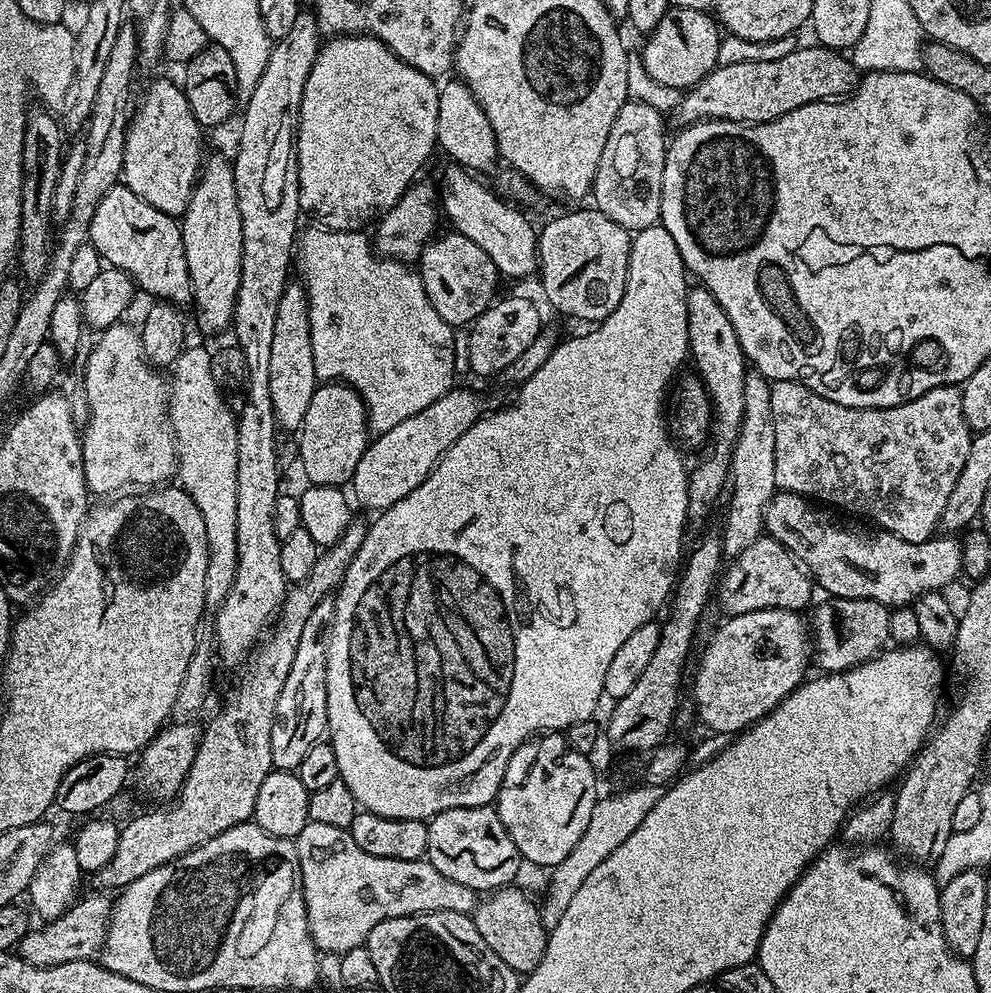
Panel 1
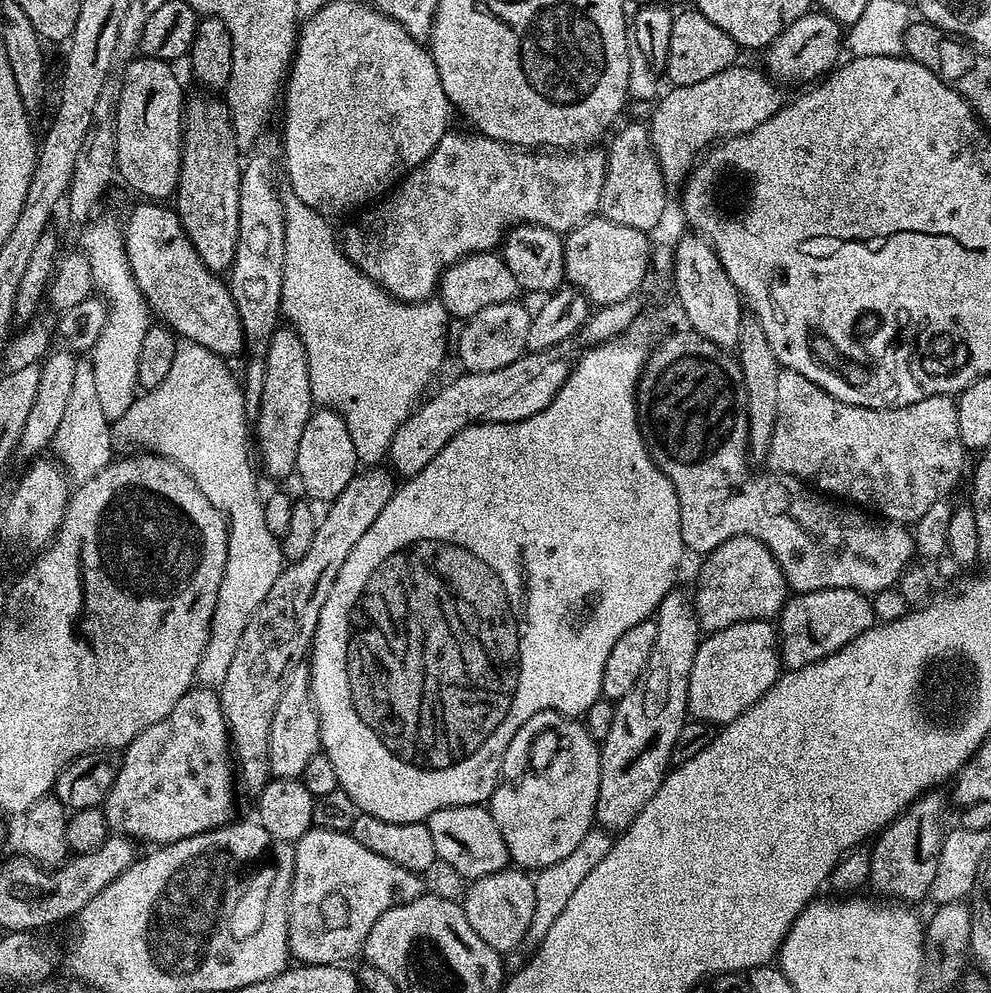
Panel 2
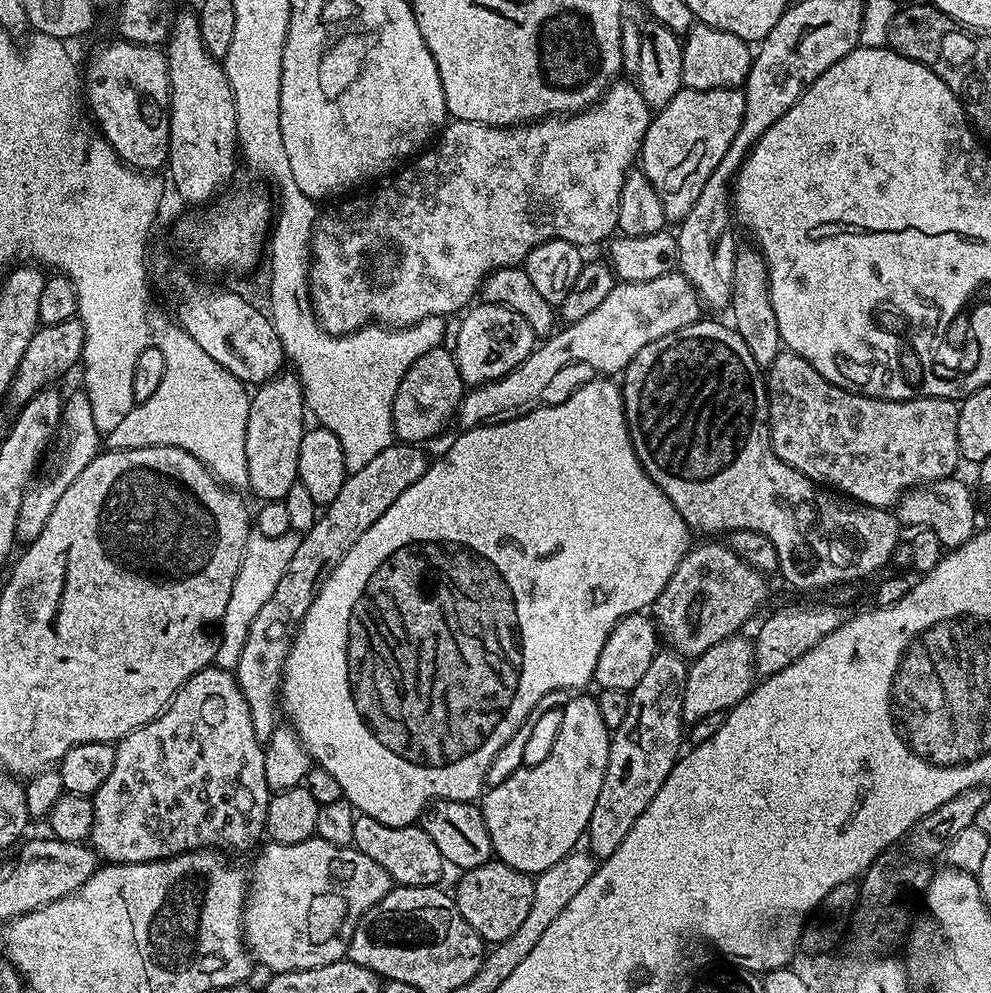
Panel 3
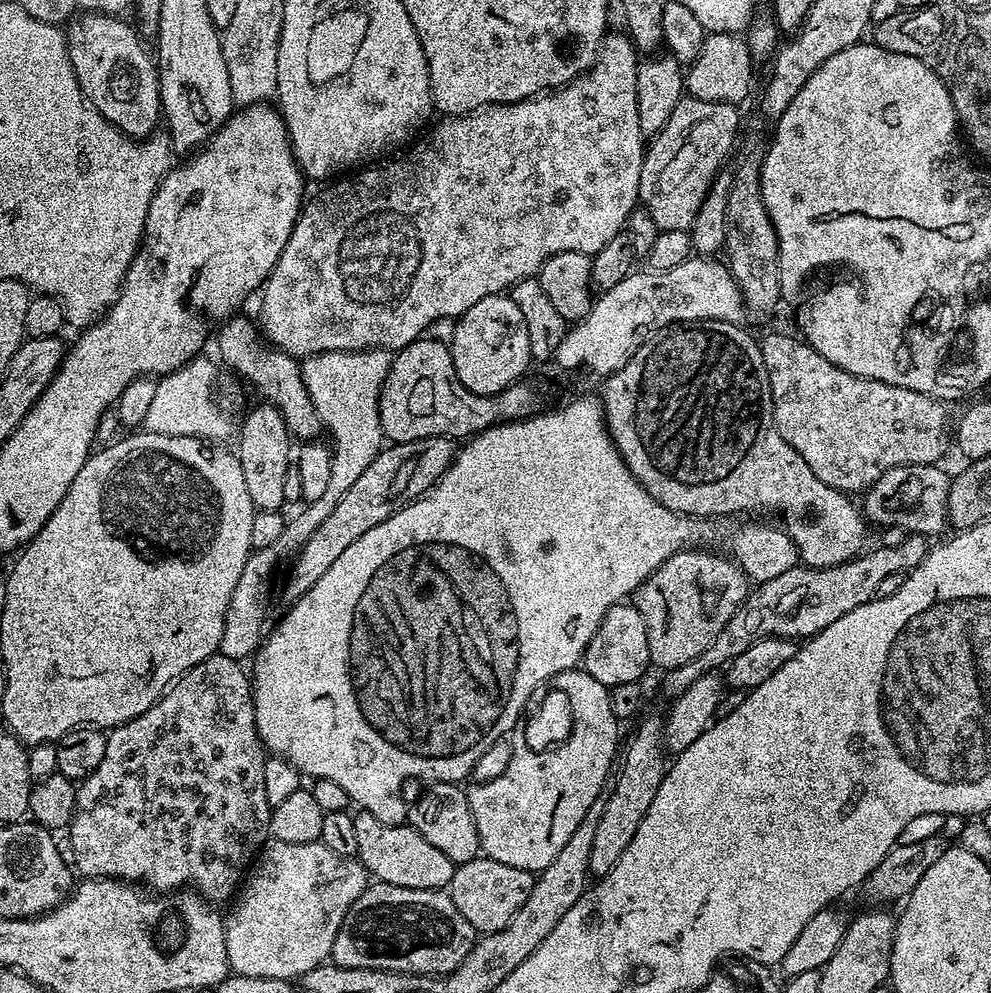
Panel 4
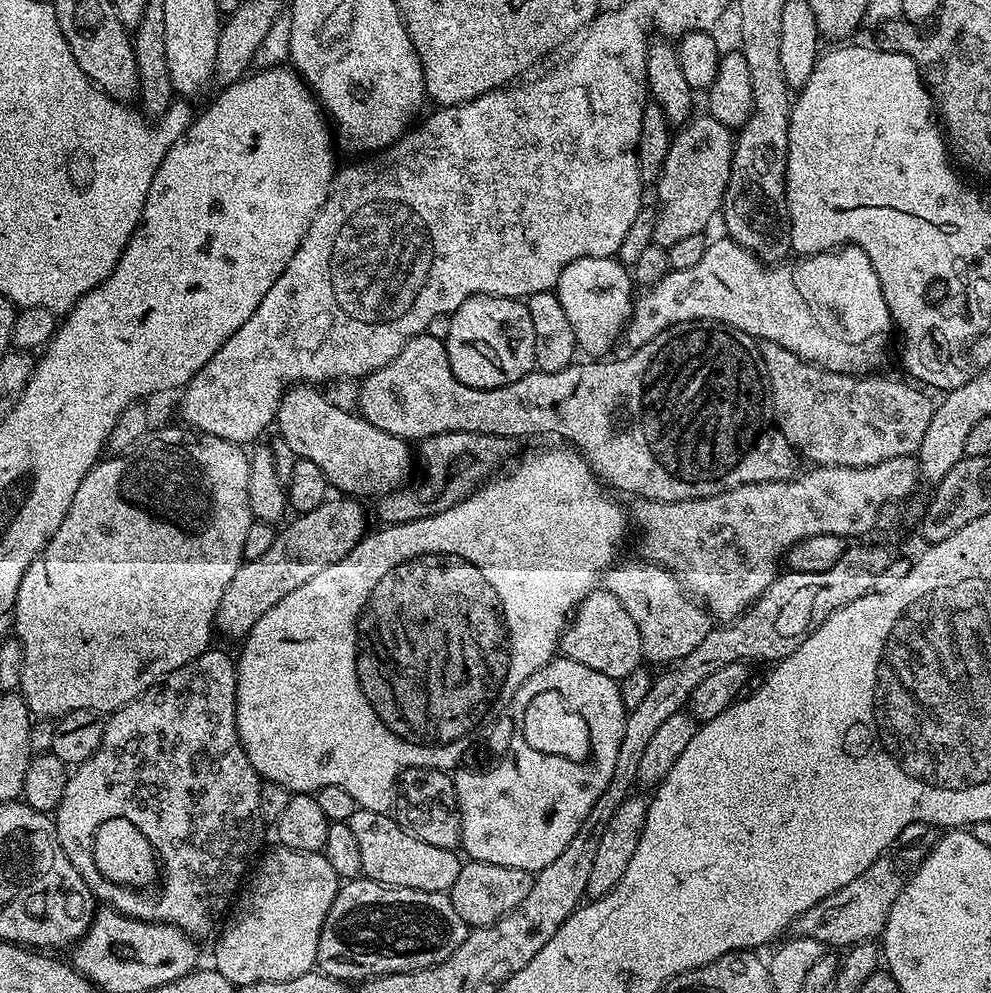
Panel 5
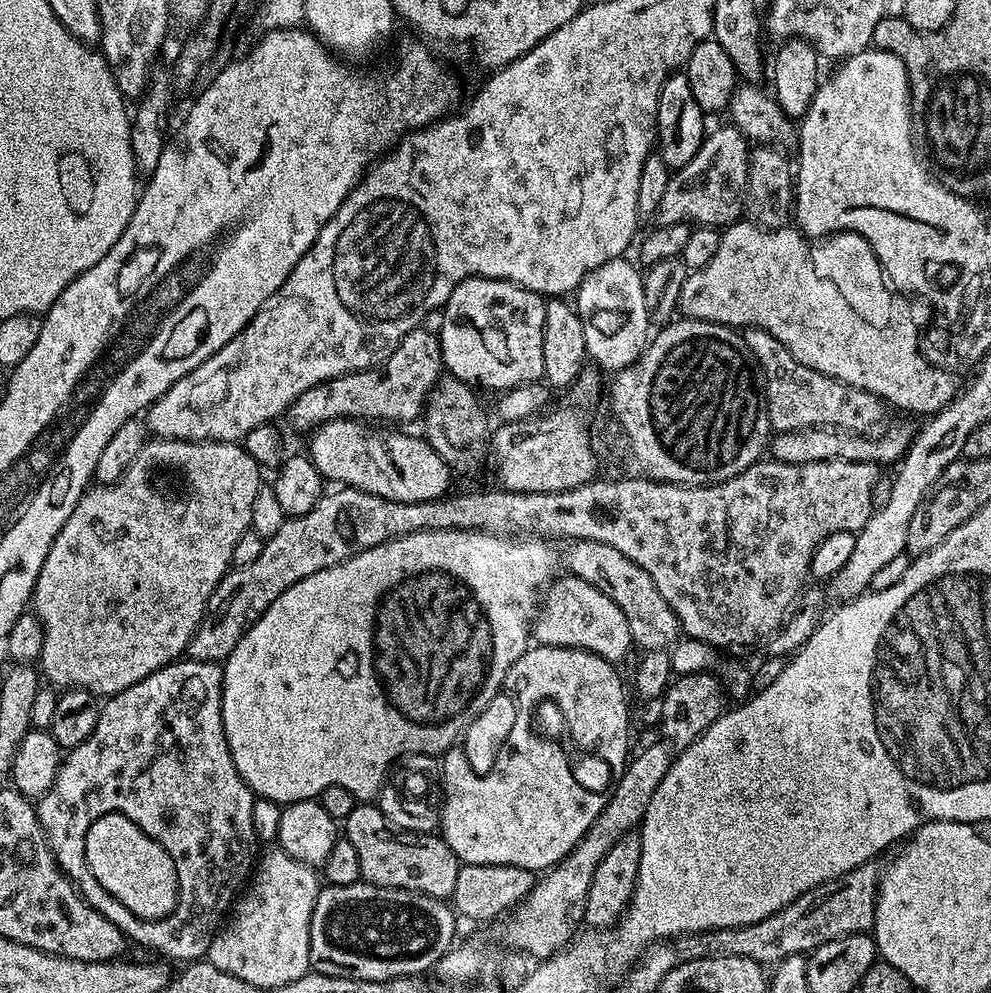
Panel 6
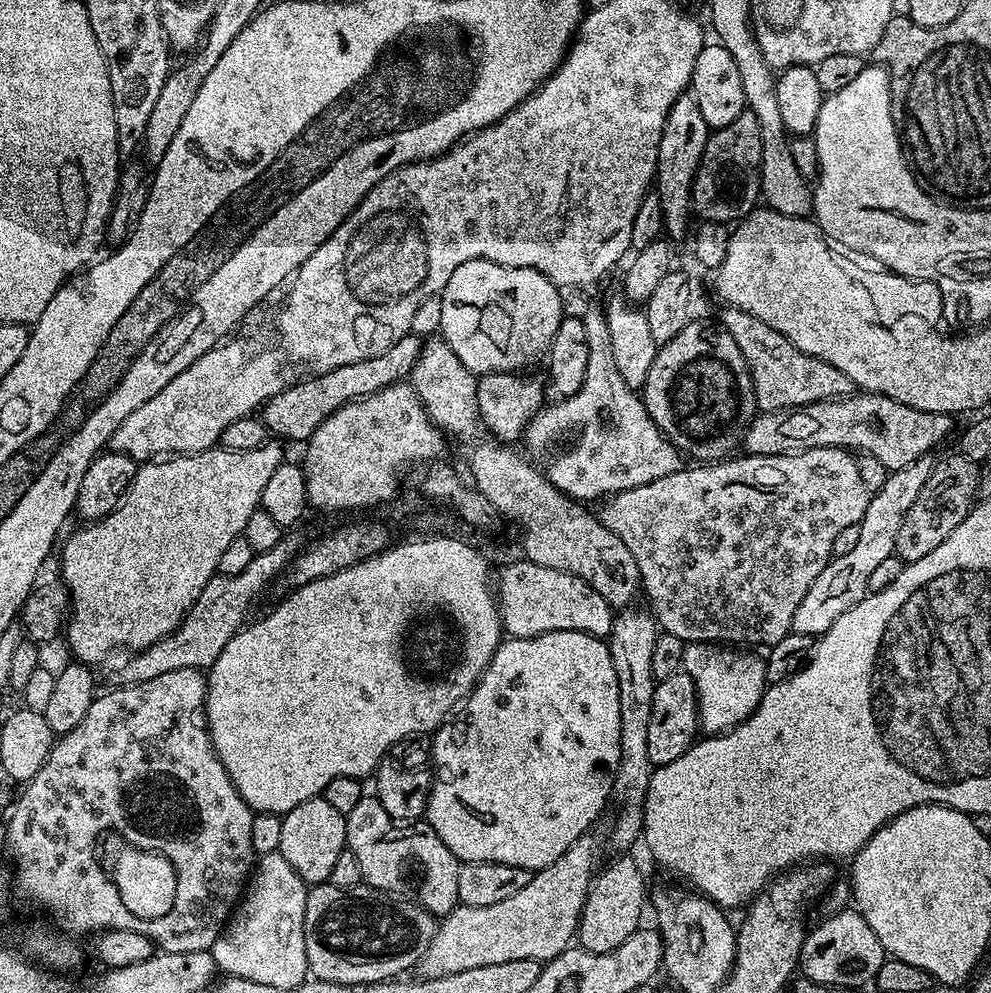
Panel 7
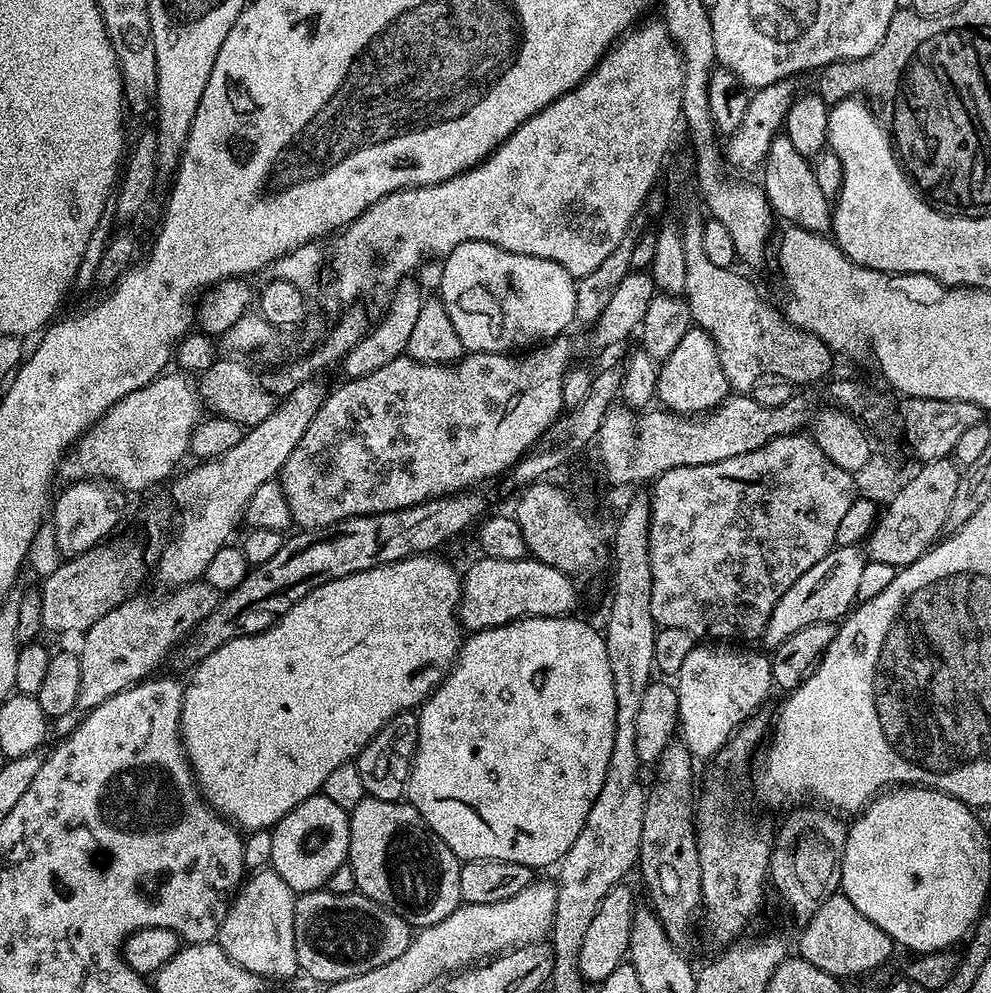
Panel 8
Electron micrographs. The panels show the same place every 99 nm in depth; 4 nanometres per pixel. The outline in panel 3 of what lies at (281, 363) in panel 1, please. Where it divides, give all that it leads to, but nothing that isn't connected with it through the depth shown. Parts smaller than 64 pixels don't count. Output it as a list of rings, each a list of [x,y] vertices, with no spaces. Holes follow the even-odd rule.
[[[289,370],[281,371],[273,380],[259,385],[251,393],[248,402],[248,421],[246,422],[246,470],[248,488],[257,496],[257,501],[283,500],[290,494],[290,486],[298,483],[298,450],[302,450],[302,438],[306,431],[306,393],[299,375]]]

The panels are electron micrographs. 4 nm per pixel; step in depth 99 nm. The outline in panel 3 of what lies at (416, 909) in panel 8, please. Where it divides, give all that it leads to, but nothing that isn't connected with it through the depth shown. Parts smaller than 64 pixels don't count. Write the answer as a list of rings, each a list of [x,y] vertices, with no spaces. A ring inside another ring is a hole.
[[[357,815],[352,844],[359,852],[366,854],[366,858],[378,862],[378,866],[390,874],[392,881],[405,888],[430,888],[439,885],[439,880],[444,876],[446,861],[442,850],[434,846],[434,838],[430,838],[423,827],[386,826],[378,822],[378,818]]]

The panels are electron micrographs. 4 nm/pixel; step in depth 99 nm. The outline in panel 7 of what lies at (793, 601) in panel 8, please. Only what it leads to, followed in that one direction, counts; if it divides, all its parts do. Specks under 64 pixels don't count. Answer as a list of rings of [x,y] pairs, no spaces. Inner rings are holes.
[[[926,455],[910,462],[910,466],[902,466],[902,470],[889,472],[882,488],[869,495],[866,514],[859,523],[858,542],[854,550],[850,550],[850,554],[833,555],[818,578],[814,578],[810,590],[806,590],[806,596],[802,602],[798,602],[792,618],[792,632],[819,638],[830,630],[830,626],[834,626],[834,622],[846,609],[852,608],[869,595],[870,574],[885,558],[894,555],[898,526],[902,526],[906,510],[914,506],[914,498],[918,498],[922,486],[926,486],[926,478],[930,478],[933,463],[933,457]]]

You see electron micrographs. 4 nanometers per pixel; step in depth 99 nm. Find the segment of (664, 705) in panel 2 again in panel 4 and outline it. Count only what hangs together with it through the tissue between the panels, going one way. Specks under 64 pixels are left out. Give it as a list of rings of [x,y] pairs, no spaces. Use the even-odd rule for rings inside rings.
[[[658,715],[643,720],[635,725],[636,733],[633,734],[628,749],[627,744],[623,749],[614,783],[608,792],[606,810],[602,810],[602,819],[598,822],[597,833],[594,834],[594,847],[590,850],[588,871],[596,878],[610,874],[610,870],[614,870],[618,858],[622,858],[623,852],[626,851],[626,846],[630,846],[630,838],[638,834],[638,826],[642,826],[642,818],[646,818],[646,810],[650,810],[650,802],[654,802],[654,794],[658,794],[658,786],[666,771],[666,749],[661,717]]]

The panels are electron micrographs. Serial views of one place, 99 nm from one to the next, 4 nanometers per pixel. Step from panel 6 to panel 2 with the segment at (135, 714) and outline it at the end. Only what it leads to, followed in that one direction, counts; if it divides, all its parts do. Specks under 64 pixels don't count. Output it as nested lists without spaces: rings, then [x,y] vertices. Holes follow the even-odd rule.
[[[193,686],[189,688],[187,694],[182,698],[178,698],[178,706],[174,706],[174,710],[170,710],[170,714],[166,714],[166,718],[162,718],[162,722],[154,722],[154,726],[142,730],[142,734],[134,737],[127,748],[123,749],[121,756],[124,757],[119,757],[114,786],[110,786],[110,794],[104,799],[102,805],[106,818],[108,819],[108,827],[113,833],[127,836],[136,842],[145,840],[148,846],[159,846],[161,844],[173,844],[182,838],[190,838],[203,832],[211,832],[214,828],[222,828],[225,824],[233,823],[235,816],[232,815],[236,812],[238,776],[234,771],[232,742],[228,735],[228,723],[224,717],[219,691],[213,690],[208,686]]]

